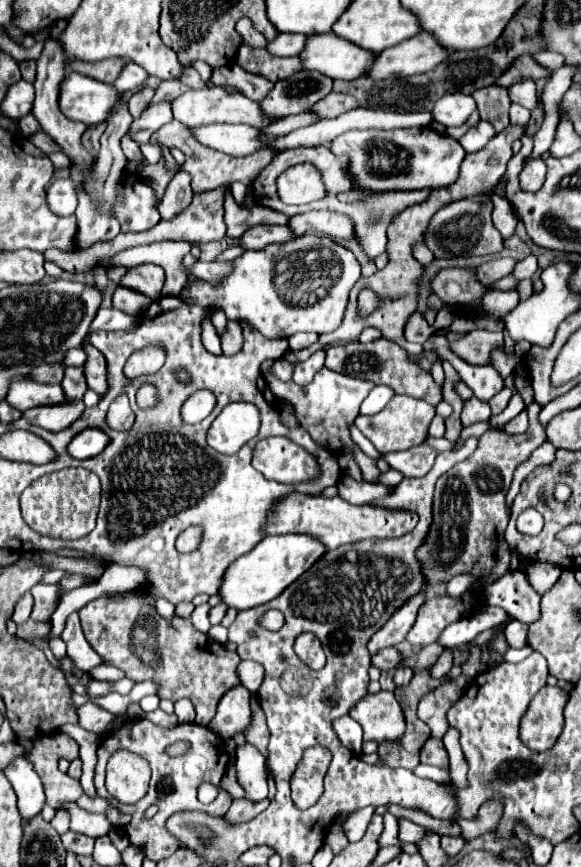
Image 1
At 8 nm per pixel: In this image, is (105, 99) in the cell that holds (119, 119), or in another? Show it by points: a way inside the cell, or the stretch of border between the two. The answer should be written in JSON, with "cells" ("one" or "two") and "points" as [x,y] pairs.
{"cells":"two","points":[[106,121],[108,119],[108,116],[110,115],[110,112],[115,108],[116,102],[119,102],[121,100]]}

